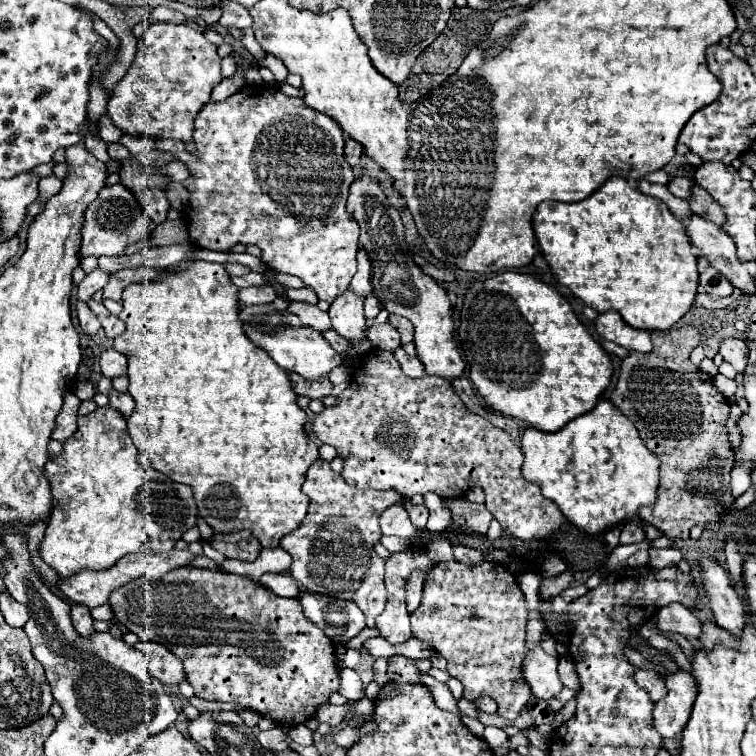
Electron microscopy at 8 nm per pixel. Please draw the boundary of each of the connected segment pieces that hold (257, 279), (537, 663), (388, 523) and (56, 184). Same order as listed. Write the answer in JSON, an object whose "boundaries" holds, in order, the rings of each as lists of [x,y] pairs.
{"boundaries":[[[[247,273],[243,277],[233,277],[231,279],[237,287],[249,287],[249,285],[265,285],[265,275],[263,273]]],[[[535,617],[533,621],[529,621],[527,625],[527,647],[529,647],[529,655],[523,661],[523,677],[529,683],[533,695],[537,699],[549,701],[551,697],[555,697],[561,689],[563,683],[559,679],[557,673],[557,659],[547,655],[537,643],[539,643],[539,633],[541,633],[541,619]]],[[[401,503],[391,505],[381,513],[381,531],[383,535],[397,535],[411,541],[415,547],[423,547],[423,541],[419,539],[419,529],[411,523]]],[[[53,175],[43,177],[43,179],[39,181],[39,197],[37,197],[35,205],[29,205],[29,207],[27,207],[27,215],[29,215],[29,217],[37,217],[37,215],[43,211],[47,199],[53,197],[55,193],[59,193],[59,189],[61,189],[61,181],[59,181],[57,177],[53,177]]]]}

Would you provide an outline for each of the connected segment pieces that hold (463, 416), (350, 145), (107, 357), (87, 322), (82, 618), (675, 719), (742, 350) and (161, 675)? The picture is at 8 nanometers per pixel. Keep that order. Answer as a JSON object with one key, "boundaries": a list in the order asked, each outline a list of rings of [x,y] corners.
{"boundaries":[[[[369,351],[359,373],[353,375],[351,387],[337,397],[337,405],[315,417],[313,431],[321,443],[333,445],[337,453],[345,457],[341,475],[355,489],[397,489],[403,497],[433,491],[447,499],[459,497],[469,487],[479,485],[487,495],[487,509],[493,517],[515,537],[527,541],[547,539],[567,521],[559,513],[559,507],[541,495],[539,485],[521,477],[523,451],[505,431],[497,429],[481,415],[471,413],[443,377],[407,377],[391,351]]],[[[345,137],[345,157],[347,157],[347,163],[351,167],[359,165],[361,153],[363,153],[363,147],[357,141],[351,141],[351,137]]],[[[115,349],[103,351],[101,353],[101,373],[105,377],[109,377],[109,379],[127,375],[127,359],[125,359],[125,355],[121,355]]],[[[81,301],[77,303],[77,313],[79,313],[79,325],[81,325],[81,329],[83,329],[85,335],[95,337],[103,329],[101,323],[99,323],[99,319],[93,315],[93,311],[85,303],[81,303]]],[[[73,605],[73,607],[71,607],[71,621],[73,621],[75,631],[77,631],[81,637],[89,637],[91,633],[95,633],[95,629],[93,629],[93,619],[91,619],[89,609],[87,609],[85,605]]],[[[687,671],[665,677],[667,695],[655,703],[655,729],[663,739],[677,739],[685,729],[697,693],[697,683]]],[[[723,337],[721,343],[719,343],[719,355],[731,363],[739,373],[743,373],[745,365],[747,365],[747,345],[743,339],[737,339],[737,337]]],[[[139,641],[135,645],[149,661],[149,673],[151,677],[159,679],[165,685],[179,685],[187,675],[183,669],[183,663],[163,645],[153,641]]]]}

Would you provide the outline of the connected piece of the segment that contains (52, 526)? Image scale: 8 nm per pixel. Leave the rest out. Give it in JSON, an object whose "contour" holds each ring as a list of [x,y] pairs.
{"contour":[[[101,407],[89,415],[81,415],[77,419],[77,431],[67,439],[67,443],[63,443],[61,455],[51,455],[43,471],[51,483],[53,511],[37,551],[61,579],[83,569],[109,569],[129,553],[141,553],[147,549],[171,551],[175,541],[181,539],[187,529],[195,527],[197,505],[191,487],[171,481],[157,469],[143,469],[143,465],[139,465],[139,451],[127,433],[127,421],[111,407]]]}

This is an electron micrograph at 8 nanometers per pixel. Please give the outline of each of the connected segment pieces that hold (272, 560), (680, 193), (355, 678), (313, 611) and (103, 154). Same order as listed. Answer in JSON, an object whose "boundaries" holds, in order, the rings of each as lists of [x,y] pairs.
{"boundaries":[[[[265,547],[259,557],[251,563],[247,561],[239,561],[239,559],[227,559],[221,567],[223,571],[227,573],[237,573],[237,575],[243,575],[243,577],[251,577],[253,581],[259,581],[259,577],[263,573],[285,573],[289,571],[289,565],[291,565],[291,557],[287,551],[283,551],[281,547]]],[[[671,177],[669,183],[667,183],[667,189],[675,195],[675,197],[681,197],[681,199],[687,199],[689,197],[689,189],[691,189],[691,179],[687,177]]],[[[343,669],[343,671],[341,671],[339,693],[341,693],[347,701],[361,701],[361,699],[365,697],[363,681],[361,681],[361,677],[357,675],[355,669]]],[[[299,591],[297,599],[303,605],[305,617],[323,629],[335,643],[359,635],[365,627],[365,615],[353,601],[309,591]]],[[[87,135],[85,145],[87,145],[87,149],[89,149],[99,161],[105,161],[105,163],[111,161],[111,157],[109,157],[109,153],[107,153],[107,143],[105,143],[105,141],[101,141],[101,139],[93,137],[93,135]]]]}

